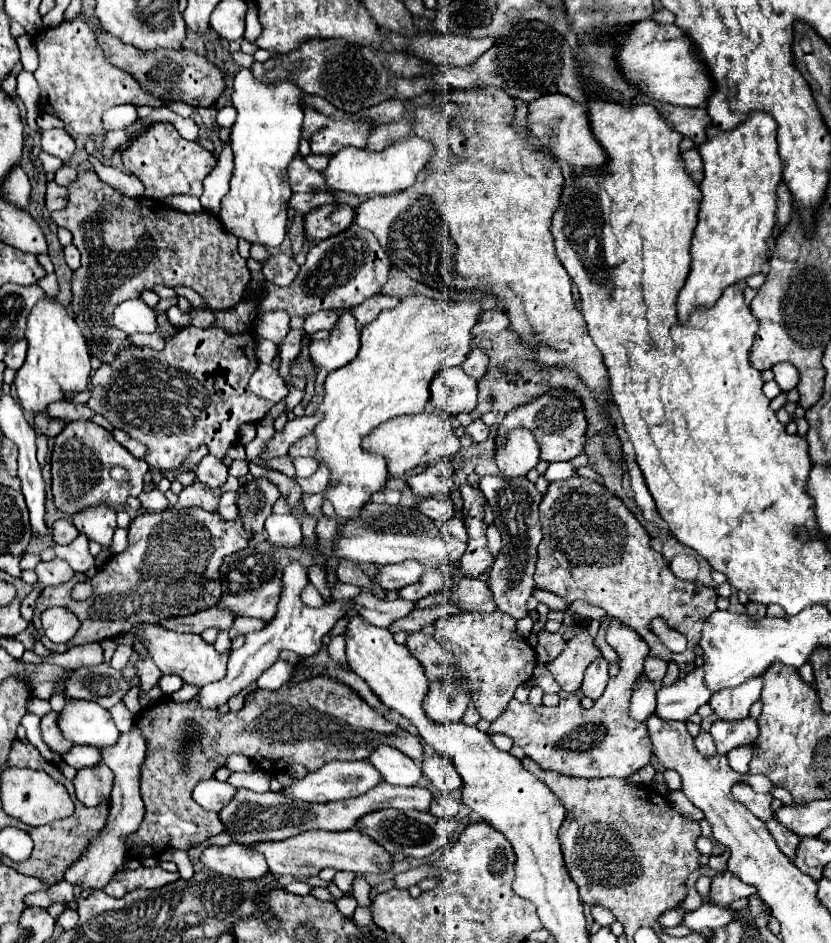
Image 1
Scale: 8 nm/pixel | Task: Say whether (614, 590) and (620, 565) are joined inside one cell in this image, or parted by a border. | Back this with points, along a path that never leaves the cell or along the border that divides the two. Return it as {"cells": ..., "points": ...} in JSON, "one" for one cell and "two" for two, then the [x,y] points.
{"cells":"one","points":[[603,574]]}

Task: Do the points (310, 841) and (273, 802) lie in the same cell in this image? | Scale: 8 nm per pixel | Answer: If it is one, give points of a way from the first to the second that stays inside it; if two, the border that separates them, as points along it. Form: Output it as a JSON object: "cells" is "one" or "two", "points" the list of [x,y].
{"cells":"two","points":[[253,848],[260,843],[288,840],[289,838],[298,835],[303,835],[305,832],[308,831],[338,832],[352,830],[353,828],[357,827]]}

